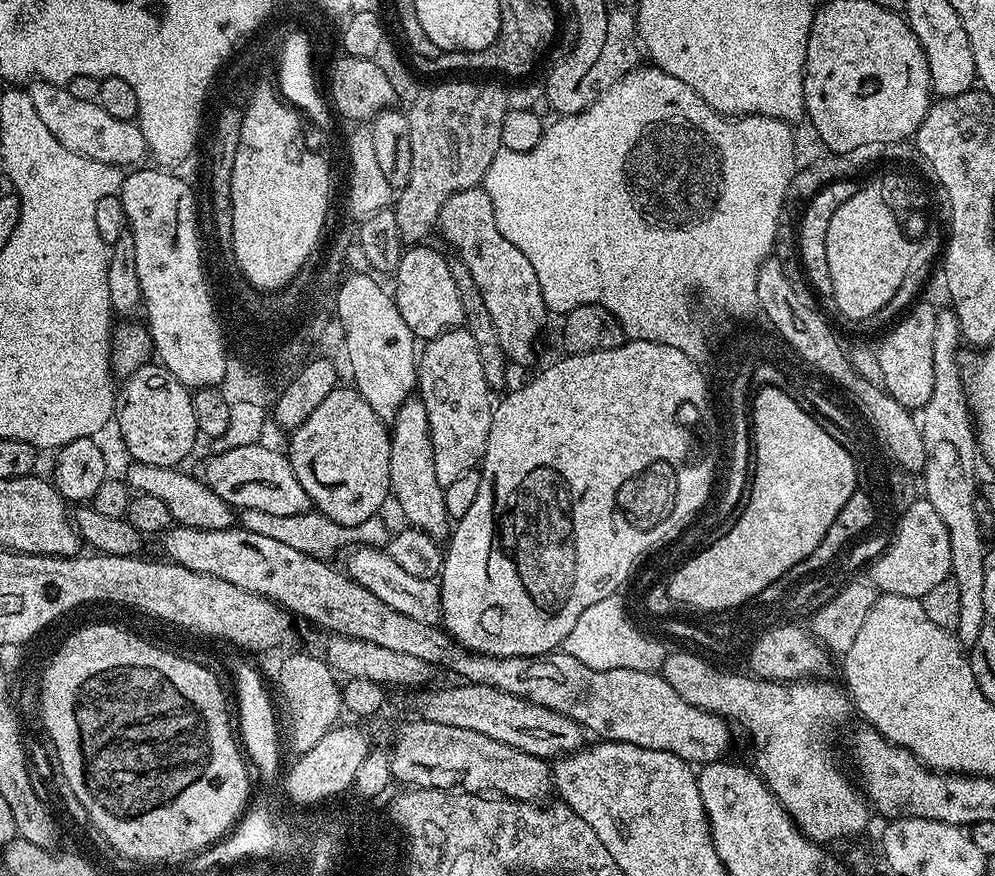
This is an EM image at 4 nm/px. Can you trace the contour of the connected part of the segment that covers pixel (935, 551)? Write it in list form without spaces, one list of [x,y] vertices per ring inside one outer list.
[[[917,498],[912,505],[909,503],[895,521],[891,536],[888,549],[884,548],[868,568],[872,569],[867,579],[877,593],[919,600],[926,594],[926,590],[931,590],[938,586],[938,582],[951,577],[949,534],[946,526],[942,526],[942,518],[938,518],[934,506],[930,506],[928,500]]]

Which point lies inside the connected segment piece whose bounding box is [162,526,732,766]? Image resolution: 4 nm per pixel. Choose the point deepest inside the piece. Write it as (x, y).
(638, 708)

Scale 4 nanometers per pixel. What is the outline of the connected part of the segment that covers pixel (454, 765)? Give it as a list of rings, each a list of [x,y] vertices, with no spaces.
[[[413,719],[413,724],[404,724],[400,728],[400,733],[396,736],[396,741],[390,747],[390,771],[393,781],[399,782],[401,785],[411,786],[414,788],[442,788],[445,790],[463,790],[466,792],[474,792],[477,794],[495,794],[502,796],[506,800],[527,800],[529,802],[544,802],[544,800],[553,791],[551,767],[541,757],[531,756],[522,750],[518,750],[514,746],[506,746],[502,742],[498,742],[494,738],[486,738],[486,734],[478,734],[478,730],[462,730],[462,726],[438,726],[438,722],[430,722],[429,720]]]

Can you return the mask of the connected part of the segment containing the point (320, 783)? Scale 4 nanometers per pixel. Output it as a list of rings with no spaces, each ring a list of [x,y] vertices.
[[[337,726],[335,728],[331,728],[330,731],[326,733],[322,737],[322,739],[318,742],[318,746],[314,746],[314,750],[306,750],[306,754],[302,754],[301,756],[296,756],[293,759],[293,764],[286,768],[286,776],[288,772],[288,796],[293,800],[293,805],[302,806],[298,804],[320,804],[323,800],[328,800],[331,796],[340,796],[344,791],[349,791],[352,788],[352,783],[354,782],[354,774],[358,774],[358,766],[362,766],[362,762],[366,759],[370,751],[370,745],[368,745],[368,736],[363,732],[360,728],[343,728],[343,726]]]

